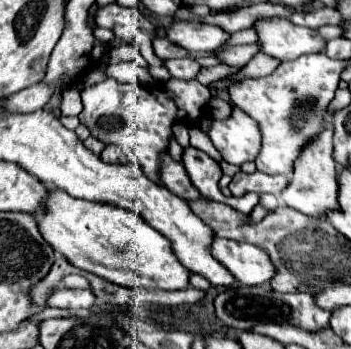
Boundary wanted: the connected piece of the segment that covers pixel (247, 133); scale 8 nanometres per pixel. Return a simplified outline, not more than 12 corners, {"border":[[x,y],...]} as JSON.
{"border":[[233,103],[209,137],[223,161],[259,153],[259,127]]}

